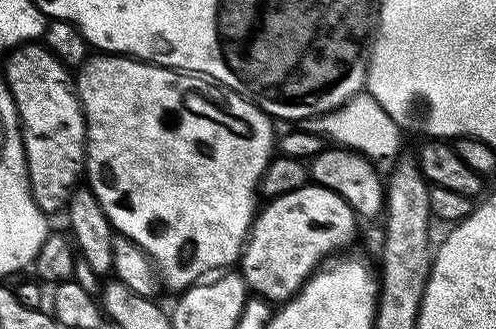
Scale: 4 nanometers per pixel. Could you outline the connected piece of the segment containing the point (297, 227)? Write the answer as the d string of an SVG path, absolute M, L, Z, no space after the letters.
M314 184L272 197L267 203L251 223L241 255L241 273L258 297L282 304L293 298L328 259L346 251L343 249L355 238L357 215L337 192Z

